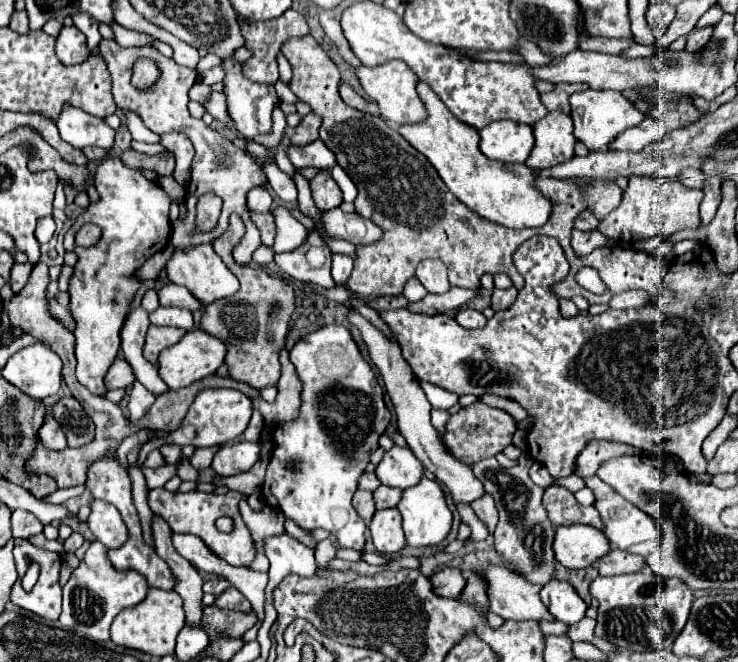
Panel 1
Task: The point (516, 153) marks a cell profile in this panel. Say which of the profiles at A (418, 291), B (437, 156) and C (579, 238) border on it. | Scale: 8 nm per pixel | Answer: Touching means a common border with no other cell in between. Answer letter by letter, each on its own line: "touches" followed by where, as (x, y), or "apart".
A: apart
B: touches (493, 158)
C: apart

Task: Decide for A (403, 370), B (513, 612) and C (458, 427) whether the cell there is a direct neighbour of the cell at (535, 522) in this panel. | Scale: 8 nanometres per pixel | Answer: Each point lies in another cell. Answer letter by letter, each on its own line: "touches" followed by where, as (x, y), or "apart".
A: touches (477, 479)
B: touches (520, 575)
C: touches (483, 459)

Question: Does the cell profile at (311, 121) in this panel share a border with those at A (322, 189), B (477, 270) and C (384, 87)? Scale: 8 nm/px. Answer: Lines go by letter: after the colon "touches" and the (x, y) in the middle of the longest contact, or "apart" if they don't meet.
A: apart
B: touches (320, 122)
C: apart

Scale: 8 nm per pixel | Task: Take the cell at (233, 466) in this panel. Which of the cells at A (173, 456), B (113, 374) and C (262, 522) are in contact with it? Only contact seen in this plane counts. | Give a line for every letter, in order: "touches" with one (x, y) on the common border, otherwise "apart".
A: apart
B: apart
C: apart

